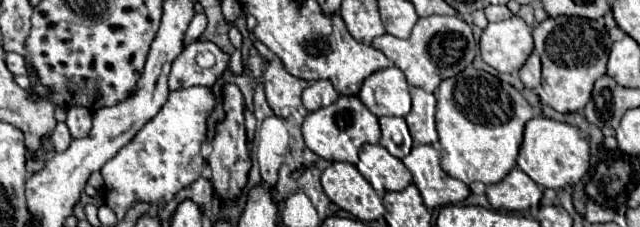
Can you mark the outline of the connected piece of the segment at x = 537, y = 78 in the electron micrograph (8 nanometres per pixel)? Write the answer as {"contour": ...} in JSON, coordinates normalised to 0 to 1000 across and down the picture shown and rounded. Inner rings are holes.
{"contour":[[[833,229],[823,273],[817,282],[817,300],[811,308],[811,344],[820,370],[820,388],[839,388],[847,361],[847,286],[844,251]]]}

